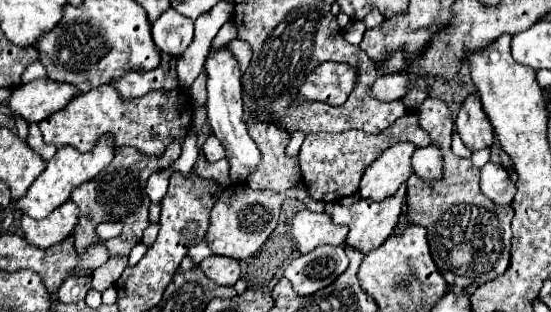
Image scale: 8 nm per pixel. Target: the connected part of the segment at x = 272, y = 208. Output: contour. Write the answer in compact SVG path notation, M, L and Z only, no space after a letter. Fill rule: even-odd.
M230 185L222 191L222 195L218 197L214 209L212 209L212 217L210 217L210 229L206 235L206 241L212 249L212 253L216 255L228 255L234 259L248 259L252 257L262 243L270 237L270 233L276 229L278 225L278 217L280 217L280 207L286 199L300 199L302 203L306 203L308 209L312 211L324 211L324 203L322 201L314 201L306 189L288 189L286 193L276 193L276 191L252 191L246 189L246 185Z

